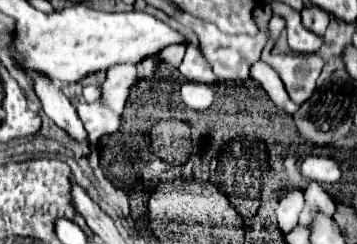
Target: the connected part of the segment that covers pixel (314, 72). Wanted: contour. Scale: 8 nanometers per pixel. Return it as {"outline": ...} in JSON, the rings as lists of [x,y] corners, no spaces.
{"outline":[[[269,54],[267,62],[281,76],[289,98],[295,104],[303,104],[315,90],[315,82],[321,74],[323,60],[317,54],[291,56],[291,54]]]}

